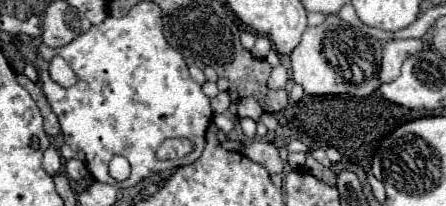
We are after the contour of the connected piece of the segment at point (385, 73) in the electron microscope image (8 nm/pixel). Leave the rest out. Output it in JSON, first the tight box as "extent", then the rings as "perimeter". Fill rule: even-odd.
{"extent":[380,39,422,83],"perimeter":[[[392,39],[386,43],[382,53],[382,67],[380,67],[380,83],[390,83],[400,75],[400,67],[404,59],[418,53],[422,49],[420,39]]]}

